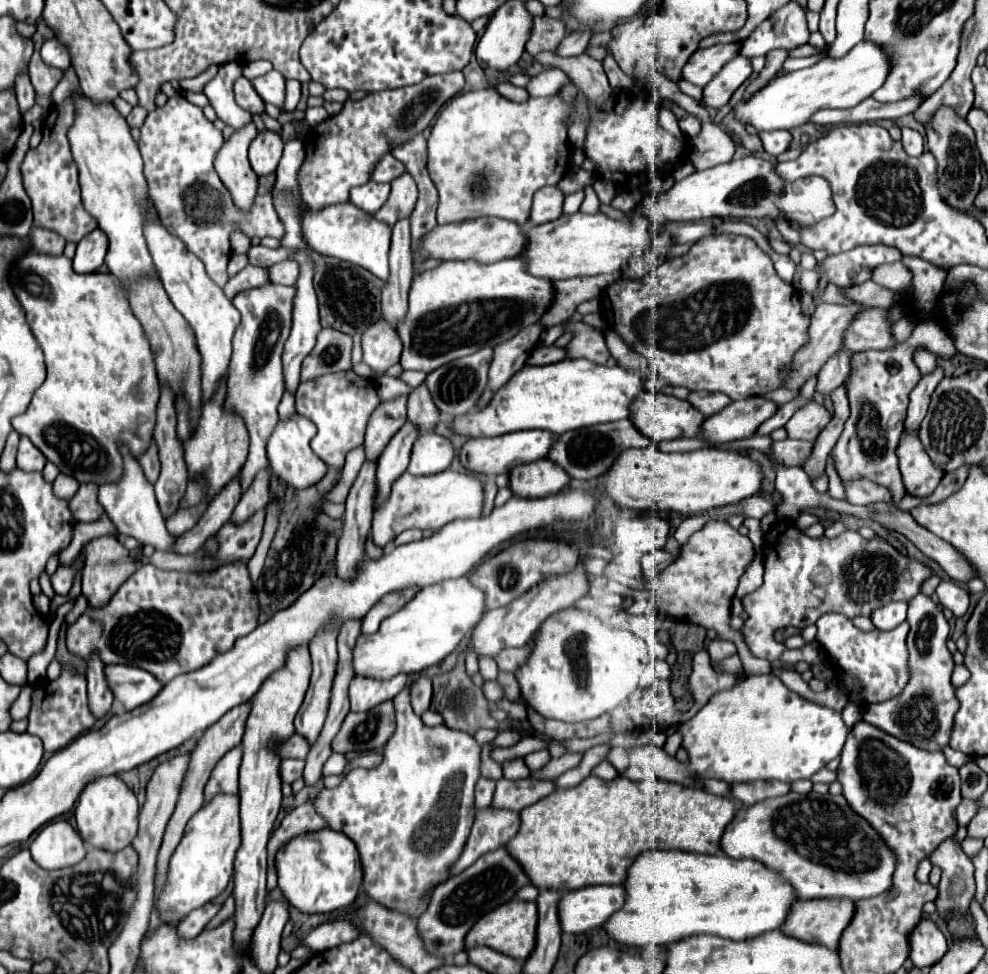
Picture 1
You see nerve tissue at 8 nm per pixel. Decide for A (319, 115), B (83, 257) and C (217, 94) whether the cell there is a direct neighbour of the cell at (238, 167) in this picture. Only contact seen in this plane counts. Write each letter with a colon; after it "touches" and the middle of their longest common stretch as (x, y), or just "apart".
A: apart
B: apart
C: touches (241, 127)

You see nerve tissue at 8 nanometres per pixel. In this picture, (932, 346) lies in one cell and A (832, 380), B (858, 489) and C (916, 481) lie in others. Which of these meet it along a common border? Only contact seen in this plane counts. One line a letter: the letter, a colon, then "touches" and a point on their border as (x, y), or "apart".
A: touches (850, 365)
B: touches (875, 483)
C: touches (897, 446)

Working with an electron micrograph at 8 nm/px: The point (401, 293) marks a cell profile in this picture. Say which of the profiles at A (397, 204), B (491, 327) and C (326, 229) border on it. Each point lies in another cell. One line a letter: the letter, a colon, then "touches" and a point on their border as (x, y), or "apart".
A: touches (400, 219)
B: touches (407, 302)
C: touches (388, 255)

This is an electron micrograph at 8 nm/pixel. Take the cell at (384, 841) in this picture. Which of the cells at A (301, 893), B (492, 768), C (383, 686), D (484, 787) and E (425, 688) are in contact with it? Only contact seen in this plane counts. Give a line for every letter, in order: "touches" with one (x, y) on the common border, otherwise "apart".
A: touches (357, 851)
B: touches (480, 761)
C: touches (401, 690)
D: touches (474, 793)
E: touches (411, 702)

